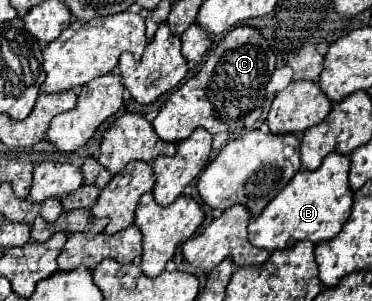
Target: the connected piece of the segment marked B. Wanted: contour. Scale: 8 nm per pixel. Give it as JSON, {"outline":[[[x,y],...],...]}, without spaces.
{"outline":[[[330,153],[318,171],[298,171],[292,181],[266,205],[266,209],[250,221],[248,227],[248,241],[258,247],[258,249],[268,249],[268,251],[280,251],[288,249],[298,241],[310,241],[314,245],[322,241],[330,241],[346,223],[350,217],[350,207],[352,207],[352,191],[348,187],[348,169],[350,169],[350,159],[340,153]]]}

